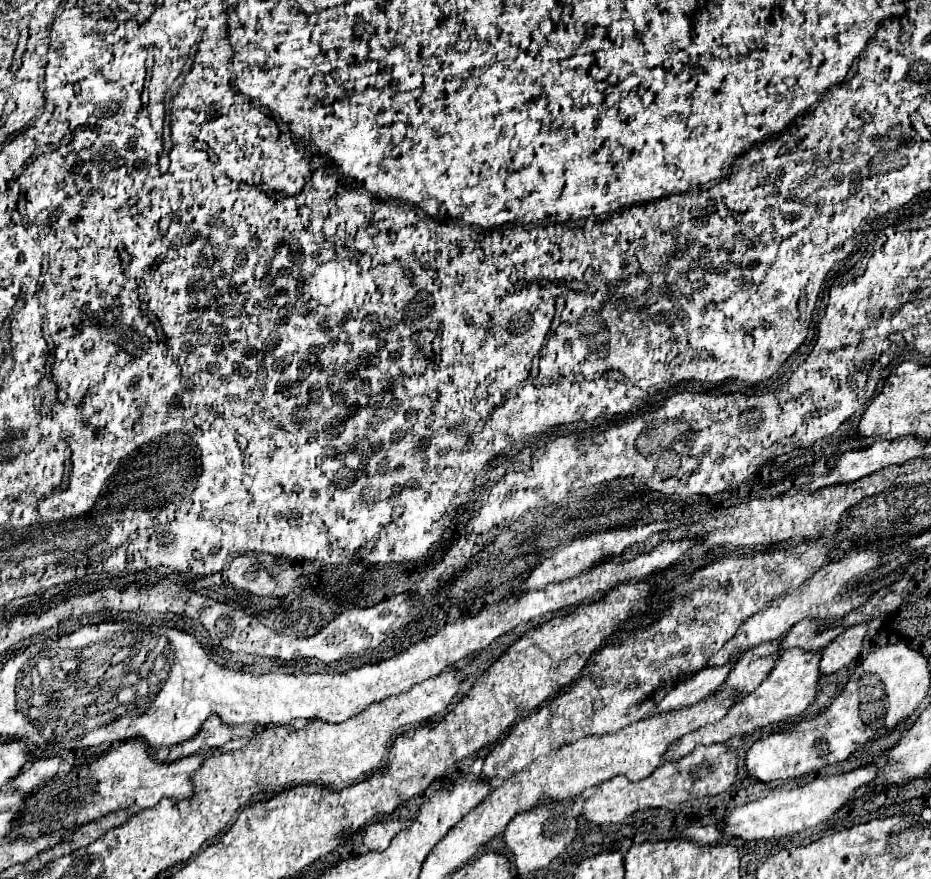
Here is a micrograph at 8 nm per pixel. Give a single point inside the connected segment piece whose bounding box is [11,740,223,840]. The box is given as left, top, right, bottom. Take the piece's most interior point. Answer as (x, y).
(126, 775)

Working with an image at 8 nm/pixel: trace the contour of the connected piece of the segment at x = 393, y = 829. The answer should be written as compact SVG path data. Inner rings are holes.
M389 820L389 822L373 822L365 828L365 836L363 836L363 844L369 850L385 850L389 846L389 842L393 840L393 836L403 830L403 824L399 820Z

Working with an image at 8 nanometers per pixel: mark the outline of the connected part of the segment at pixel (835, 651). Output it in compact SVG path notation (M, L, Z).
M867 624L847 628L839 638L835 638L827 648L823 648L821 672L831 674L853 662L861 654L865 638L867 638Z

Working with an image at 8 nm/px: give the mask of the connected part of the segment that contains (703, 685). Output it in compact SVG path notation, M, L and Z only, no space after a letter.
M733 654L725 666L709 666L703 672L697 672L693 678L679 684L675 688L675 692L671 690L667 694L667 700L661 700L659 706L655 708L655 712L685 708L689 704L695 704L695 702L707 698L711 692L715 692L719 688L719 684L723 684L723 680L727 680L727 672L731 670L731 664L735 660L737 660L737 656Z

